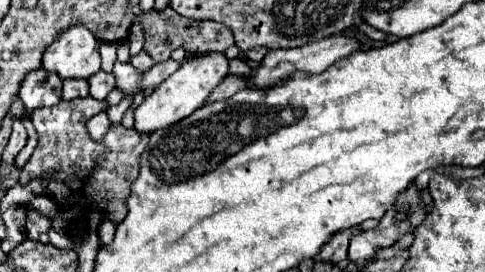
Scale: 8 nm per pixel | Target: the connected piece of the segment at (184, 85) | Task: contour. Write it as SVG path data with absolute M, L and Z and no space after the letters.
M209 52L203 56L197 56L195 60L187 60L175 74L171 74L167 80L163 80L153 92L145 96L145 100L135 110L135 130L139 134L153 134L155 130L167 128L187 116L193 114L193 110L201 108L209 96L209 92L227 76L229 60L223 58L221 52Z

